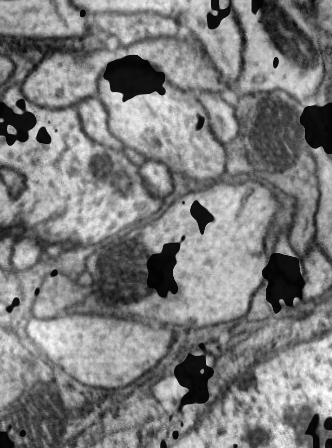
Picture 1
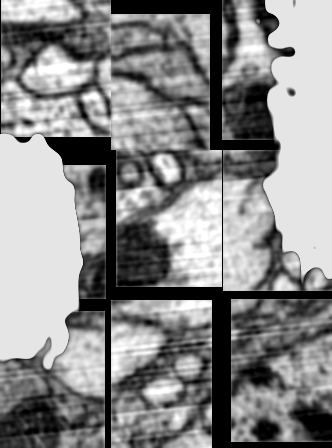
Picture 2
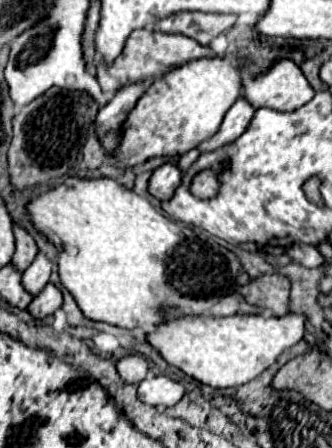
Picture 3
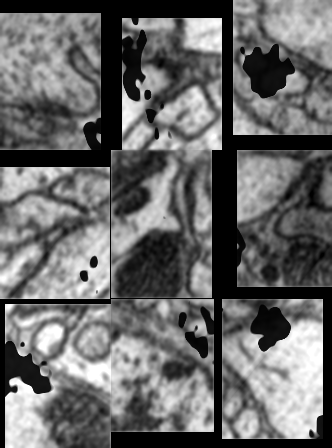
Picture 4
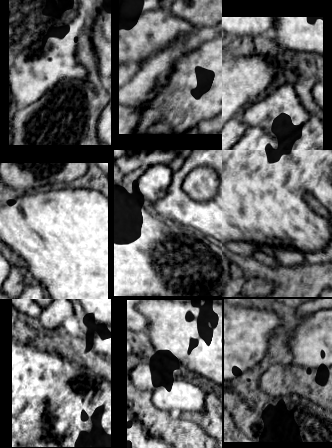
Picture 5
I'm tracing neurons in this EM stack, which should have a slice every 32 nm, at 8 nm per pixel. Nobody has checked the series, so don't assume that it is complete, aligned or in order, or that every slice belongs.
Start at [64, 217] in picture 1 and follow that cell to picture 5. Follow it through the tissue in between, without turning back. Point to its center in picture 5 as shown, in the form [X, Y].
[265, 168]

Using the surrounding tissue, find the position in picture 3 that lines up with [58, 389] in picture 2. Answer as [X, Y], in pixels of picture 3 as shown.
[267, 378]

